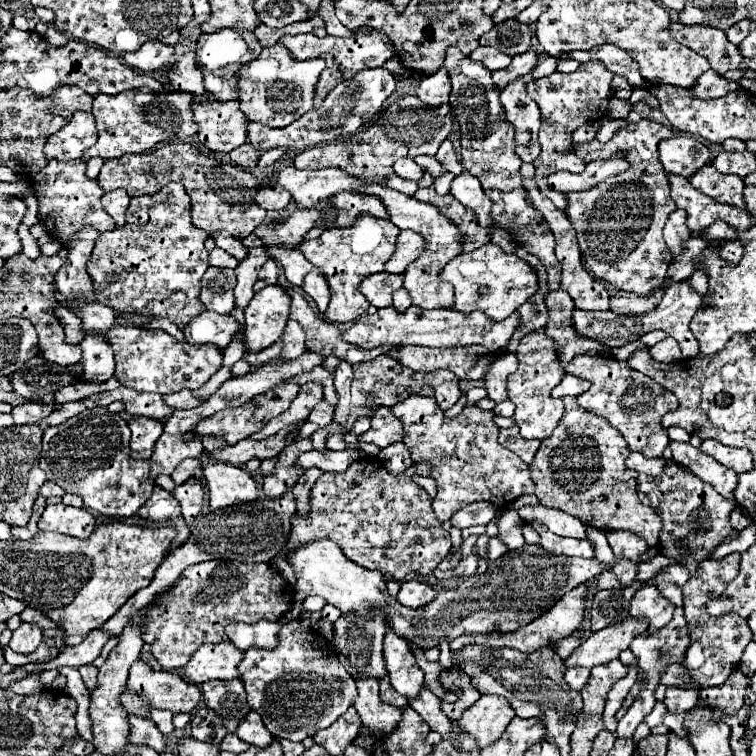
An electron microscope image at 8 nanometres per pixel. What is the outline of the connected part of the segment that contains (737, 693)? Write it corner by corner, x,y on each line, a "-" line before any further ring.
735,669
733,675
725,681
725,685
717,685
713,689
701,689
701,699
709,705
717,705
723,713
735,713
743,706
745,689
749,684
750,677

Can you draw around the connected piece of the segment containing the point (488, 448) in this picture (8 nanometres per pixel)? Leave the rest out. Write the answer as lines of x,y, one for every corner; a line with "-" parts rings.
411,395
393,405
391,413
403,423
403,443
411,449
413,463
425,461
433,469
431,477
437,481
433,511
439,521
447,521
455,511
473,501
489,501
497,507
507,507
513,499
525,493
535,493
529,465
499,445
499,427
493,423
493,411
483,411
471,405
465,407
461,415
447,419
435,399

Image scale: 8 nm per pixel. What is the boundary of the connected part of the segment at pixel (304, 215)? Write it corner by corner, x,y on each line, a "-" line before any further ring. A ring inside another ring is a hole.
297,209
285,223
281,223
279,227
269,227
269,225
259,225
257,229
257,237
263,243
271,243
277,247
287,247
287,249
295,249
301,245
305,233
315,225
315,221
319,219
319,211
317,209

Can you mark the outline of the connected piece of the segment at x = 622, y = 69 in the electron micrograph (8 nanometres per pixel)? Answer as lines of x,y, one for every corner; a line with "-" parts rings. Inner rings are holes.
599,45
595,49
587,49
587,51
571,51
571,53
561,53
561,59
575,59
579,63
597,59
601,63
605,63
605,67
613,73
613,75
621,75
629,81
631,87
639,87
645,83
645,79
641,77
637,63
629,57
627,51
613,47
613,45

